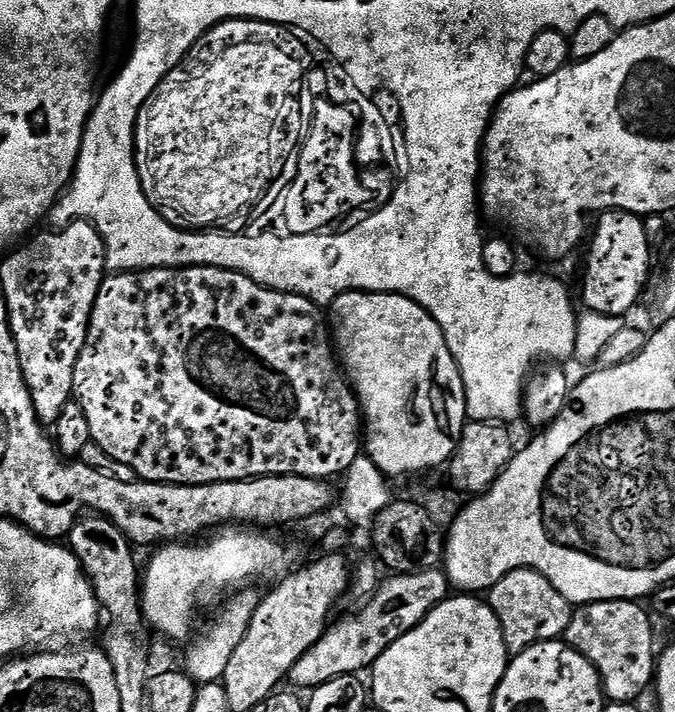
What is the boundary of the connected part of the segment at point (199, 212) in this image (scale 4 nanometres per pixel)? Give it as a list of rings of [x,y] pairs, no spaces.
[[[225,20],[224,23],[211,28],[201,40],[195,41],[187,49],[186,55],[165,76],[164,81],[156,87],[156,94],[148,101],[136,126],[136,169],[142,190],[146,198],[160,212],[161,218],[170,222],[175,228],[185,230],[216,230],[222,218],[229,220],[229,229],[236,230],[240,222],[234,218],[244,210],[262,207],[271,209],[292,184],[298,170],[300,149],[304,136],[304,75],[310,65],[310,53],[306,45],[292,36],[289,29],[268,24],[264,20]]]

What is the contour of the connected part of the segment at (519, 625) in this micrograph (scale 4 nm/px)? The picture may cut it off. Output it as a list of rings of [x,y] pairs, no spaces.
[[[519,568],[506,574],[487,593],[486,602],[494,610],[498,622],[502,626],[504,641],[509,653],[524,652],[543,640],[559,640],[570,626],[570,618],[574,611],[554,586],[541,572],[533,568]]]

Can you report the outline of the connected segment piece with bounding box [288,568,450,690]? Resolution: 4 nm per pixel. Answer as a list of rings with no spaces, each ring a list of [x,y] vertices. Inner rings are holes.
[[[440,568],[389,575],[365,603],[369,604],[361,612],[354,613],[346,620],[337,619],[314,647],[306,650],[306,654],[302,654],[298,662],[294,662],[294,666],[288,671],[291,687],[296,690],[311,690],[339,676],[355,676],[363,673],[363,668],[364,671],[371,669],[391,644],[398,642],[402,634],[414,630],[414,626],[424,621],[449,595],[448,573]]]

